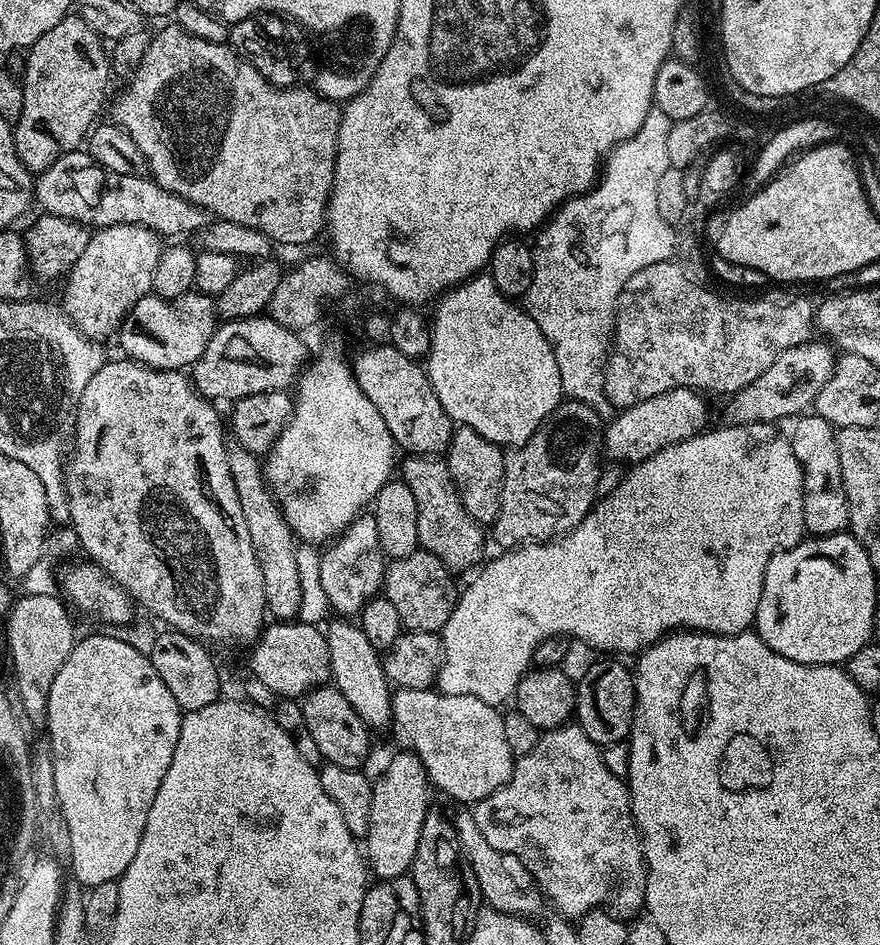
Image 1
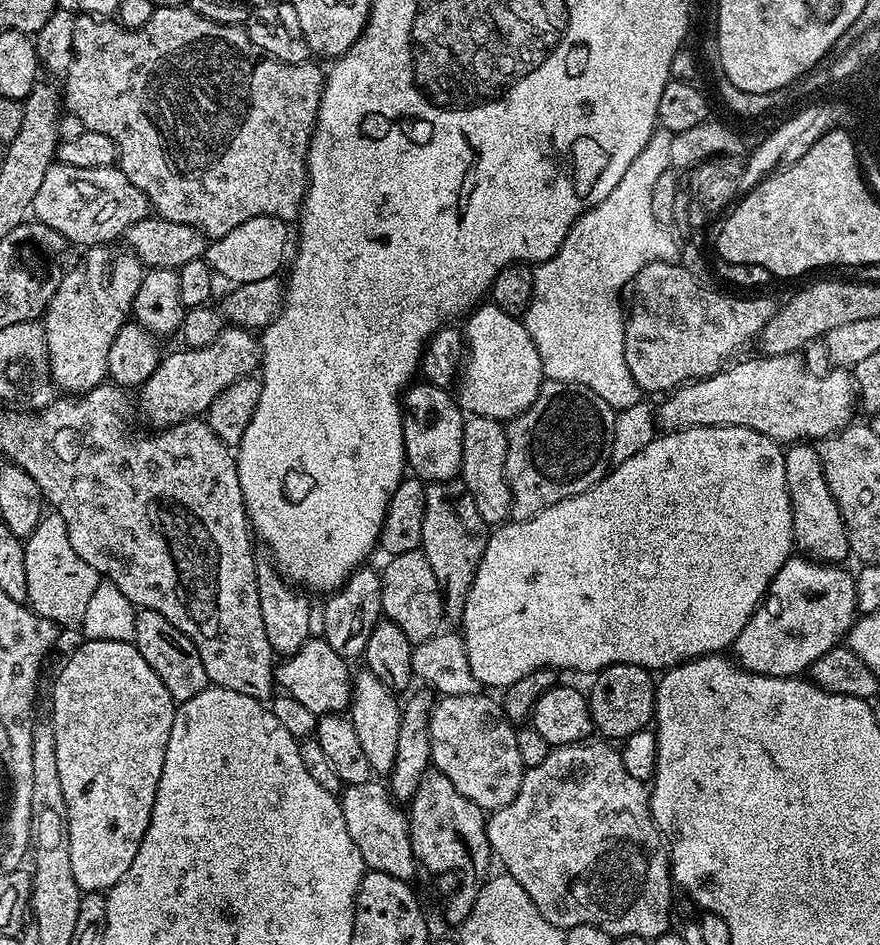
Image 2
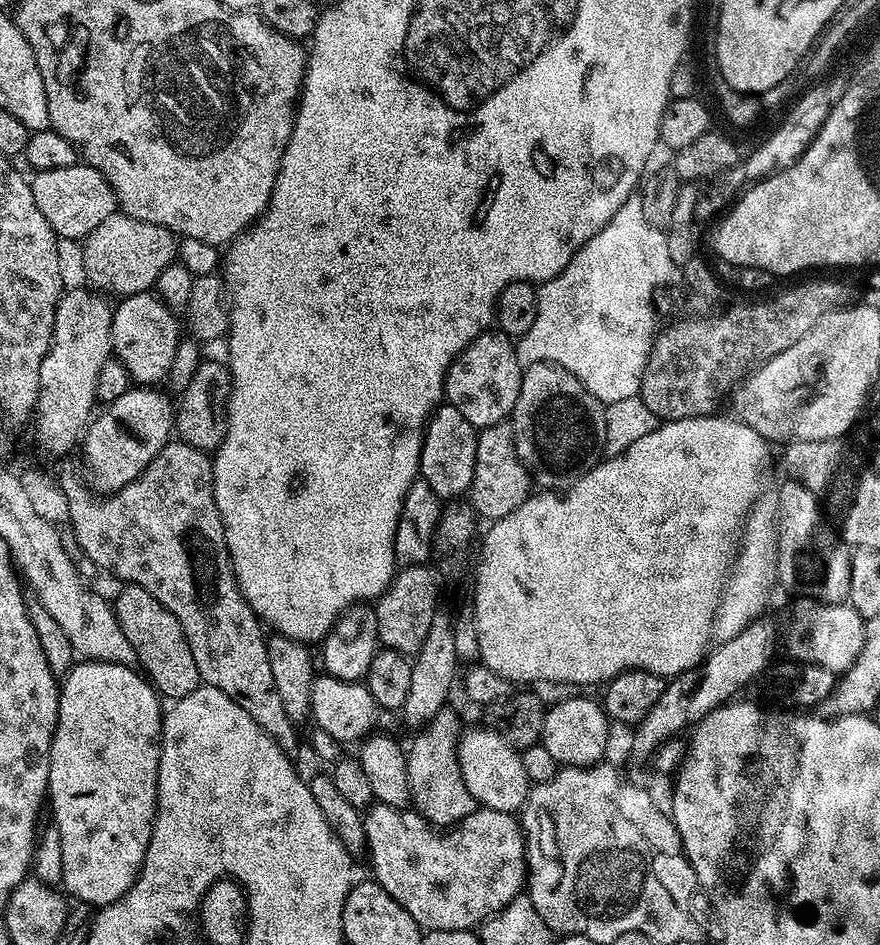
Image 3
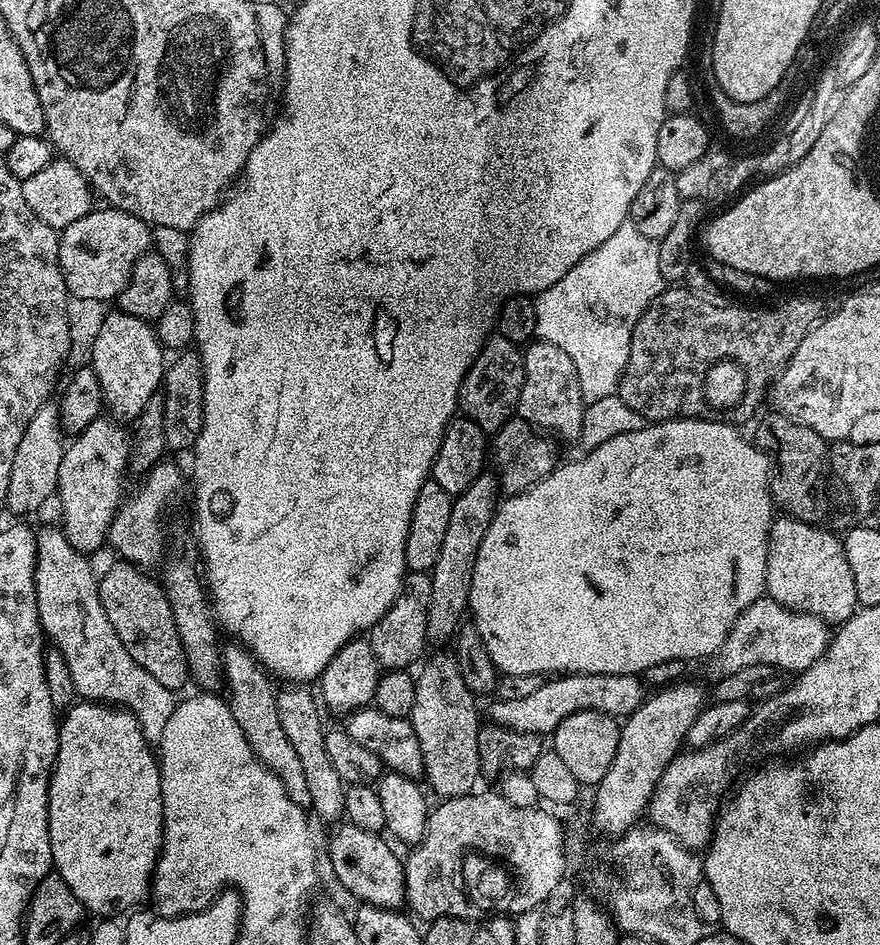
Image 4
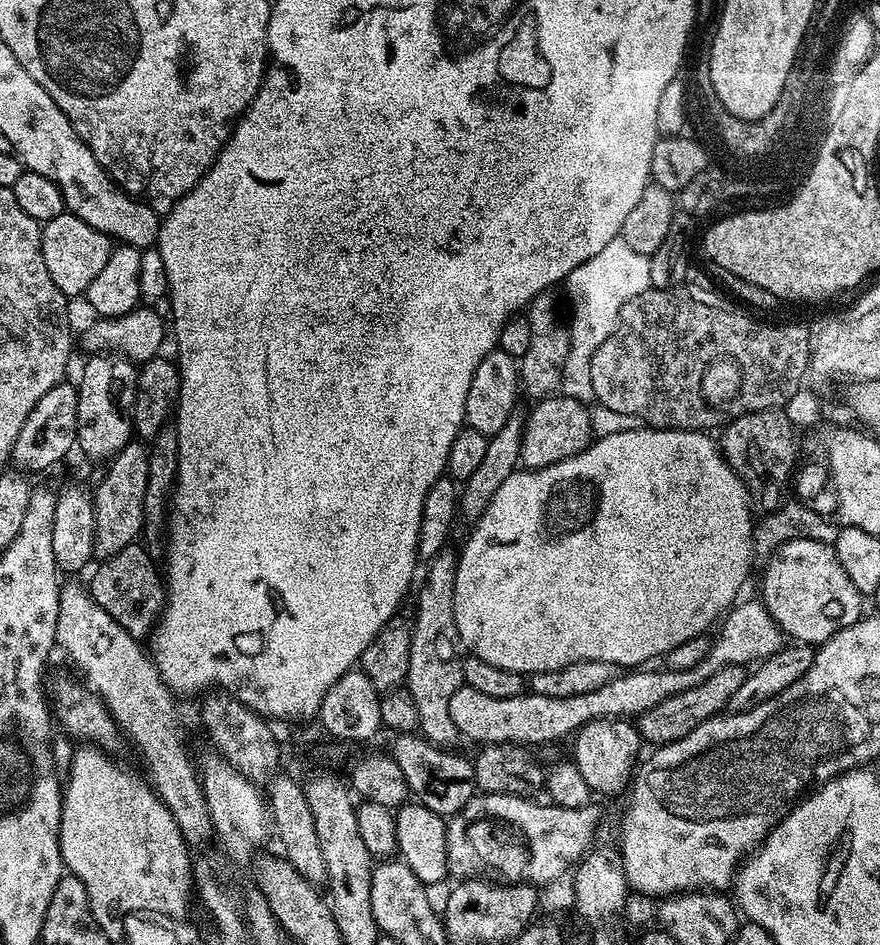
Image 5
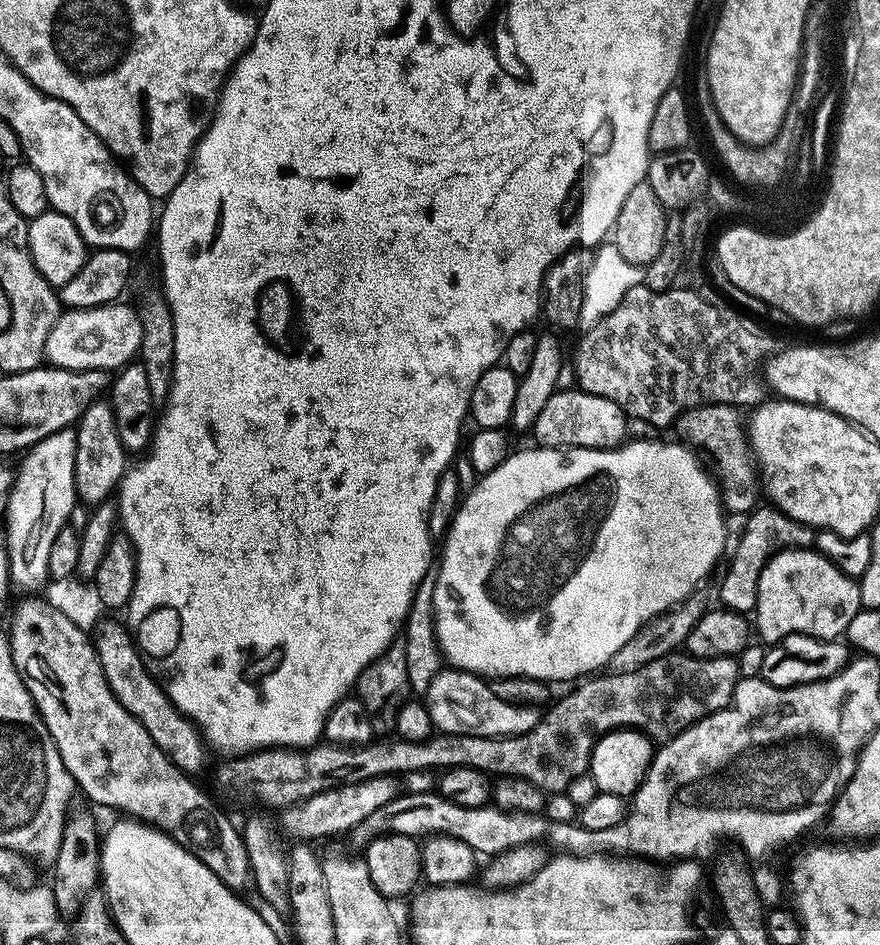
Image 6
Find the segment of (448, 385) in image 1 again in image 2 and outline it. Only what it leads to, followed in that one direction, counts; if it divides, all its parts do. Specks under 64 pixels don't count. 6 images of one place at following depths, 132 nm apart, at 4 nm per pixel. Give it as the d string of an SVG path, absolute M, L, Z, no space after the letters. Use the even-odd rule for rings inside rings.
M491 302L473 308L466 323L468 325L462 328L462 336L466 341L466 359L462 364L462 379L458 384L458 403L465 413L511 422L531 406L534 398L538 398L538 390L544 385L546 377L542 358L538 358L538 346L534 346L534 338L530 338L523 319L506 314L506 310Z

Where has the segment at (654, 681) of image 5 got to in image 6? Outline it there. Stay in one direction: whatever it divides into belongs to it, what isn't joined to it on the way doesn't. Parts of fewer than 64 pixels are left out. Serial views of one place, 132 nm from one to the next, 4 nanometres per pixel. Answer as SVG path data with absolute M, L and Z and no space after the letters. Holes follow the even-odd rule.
M445 667L434 678L428 687L426 703L430 710L432 727L436 732L449 732L450 734L474 734L475 736L517 736L523 732L534 730L540 721L541 709L530 706L514 706L510 702L502 702L497 698L494 690L481 677L474 672L464 672L461 668Z

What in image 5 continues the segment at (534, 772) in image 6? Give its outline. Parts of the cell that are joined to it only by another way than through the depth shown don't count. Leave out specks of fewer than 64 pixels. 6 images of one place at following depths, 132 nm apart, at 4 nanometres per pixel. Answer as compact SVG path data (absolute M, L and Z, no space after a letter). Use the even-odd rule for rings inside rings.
M731 664L725 668L719 668L698 686L674 694L662 702L658 702L658 706L641 712L638 717L641 741L648 743L649 740L652 746L659 746L686 738L686 734L690 734L690 730L694 730L702 721L723 713L727 709L730 694L734 694L734 690L738 690L738 686L742 686L745 675L746 668L743 664Z

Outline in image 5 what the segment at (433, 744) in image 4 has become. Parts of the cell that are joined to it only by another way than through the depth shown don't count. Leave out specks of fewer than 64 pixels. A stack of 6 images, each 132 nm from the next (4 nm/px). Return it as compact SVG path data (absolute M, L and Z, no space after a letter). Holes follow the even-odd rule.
M449 546L441 550L433 560L427 561L428 573L416 596L416 612L414 611L410 638L410 666L406 686L410 694L414 694L414 703L418 706L419 735L437 746L452 746L458 740L454 718L450 718L450 698L454 698L454 690L464 684L462 652L458 647L454 622L457 559L457 549Z

